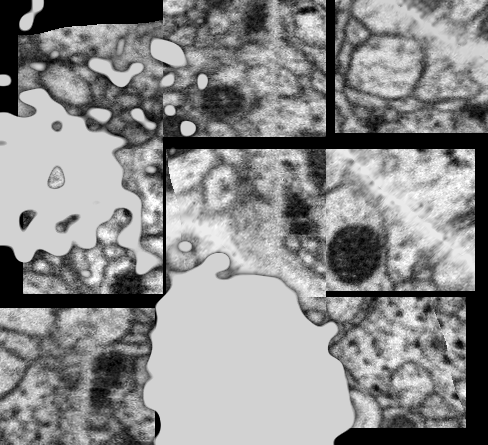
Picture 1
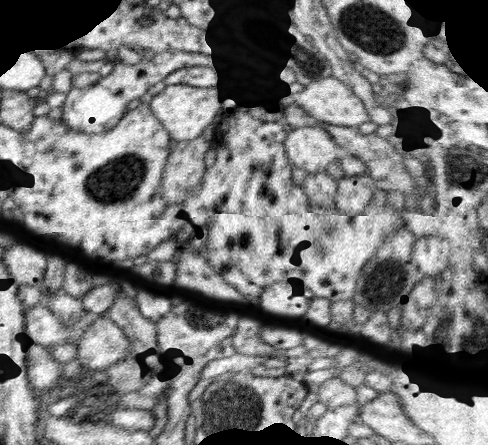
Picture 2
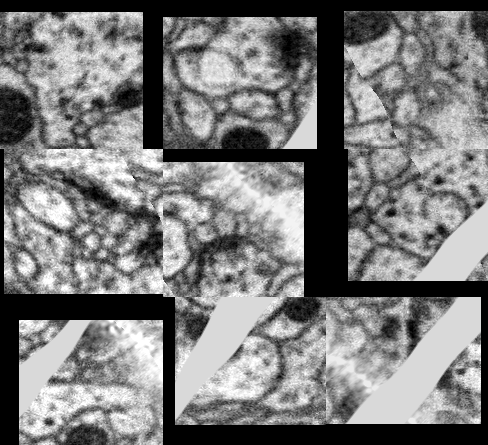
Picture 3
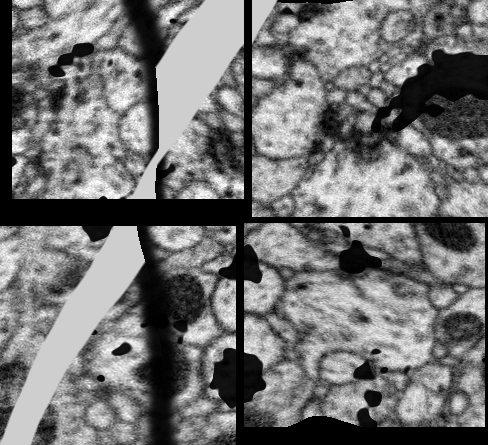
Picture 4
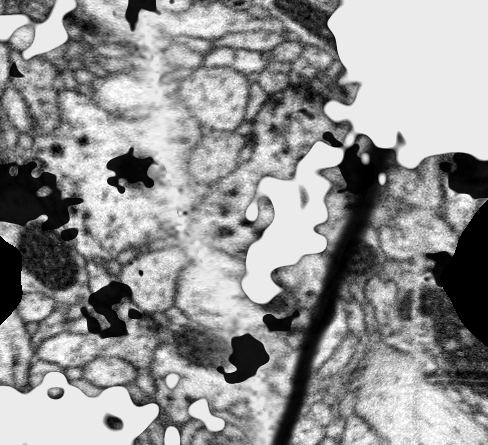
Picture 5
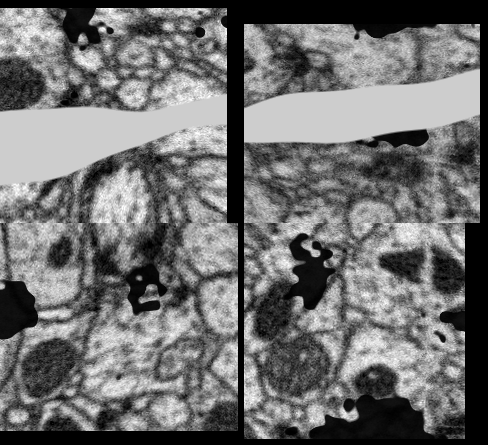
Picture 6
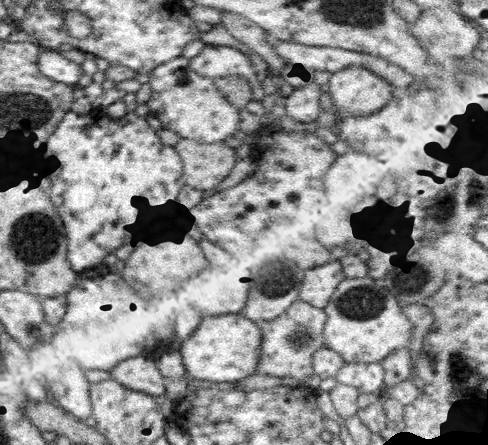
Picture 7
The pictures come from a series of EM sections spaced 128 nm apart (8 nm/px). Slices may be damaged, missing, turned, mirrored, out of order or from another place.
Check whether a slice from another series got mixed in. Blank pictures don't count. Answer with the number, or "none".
none

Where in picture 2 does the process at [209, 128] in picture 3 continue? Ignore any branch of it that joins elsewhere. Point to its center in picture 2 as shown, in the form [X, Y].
[43, 373]

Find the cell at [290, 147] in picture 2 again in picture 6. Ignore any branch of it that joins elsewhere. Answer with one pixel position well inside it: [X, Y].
[371, 221]

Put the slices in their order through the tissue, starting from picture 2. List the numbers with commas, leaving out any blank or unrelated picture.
2, 5, 3, 1, 7, 4, 6

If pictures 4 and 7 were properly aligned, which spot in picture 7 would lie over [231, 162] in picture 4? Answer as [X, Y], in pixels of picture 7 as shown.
[265, 176]

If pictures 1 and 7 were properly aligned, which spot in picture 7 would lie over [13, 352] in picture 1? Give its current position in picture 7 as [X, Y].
[372, 78]

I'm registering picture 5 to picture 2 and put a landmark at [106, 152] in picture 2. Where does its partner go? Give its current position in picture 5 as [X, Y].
[132, 140]

